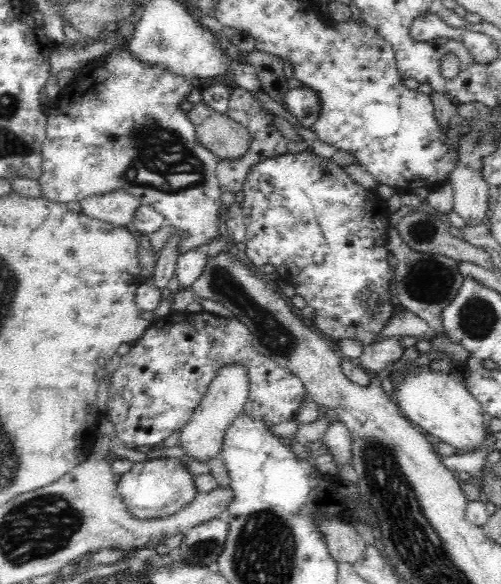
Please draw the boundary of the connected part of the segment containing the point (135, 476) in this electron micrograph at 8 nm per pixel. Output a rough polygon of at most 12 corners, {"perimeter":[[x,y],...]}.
{"perimeter":[[180,459],[134,463],[117,492],[131,516],[174,515],[196,497]]}

